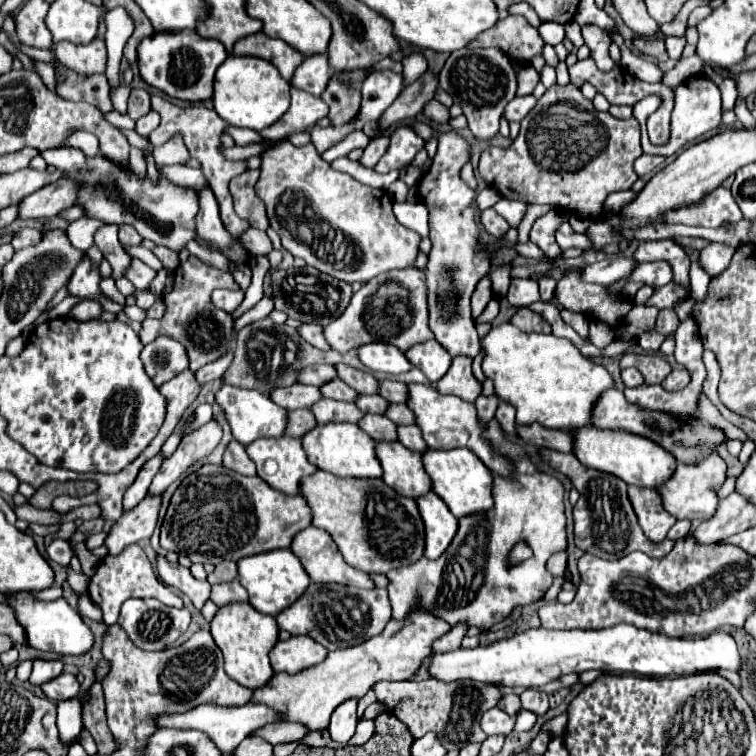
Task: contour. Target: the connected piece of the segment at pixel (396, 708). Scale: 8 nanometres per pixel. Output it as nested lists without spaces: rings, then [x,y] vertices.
[[[440,679],[398,683],[380,681],[372,687],[372,691],[376,693],[376,699],[388,707],[388,713],[398,717],[408,727],[412,739],[420,739],[434,731],[448,751],[460,749],[466,743],[482,743],[486,739],[486,733],[480,729],[480,715],[496,707],[496,699],[502,695],[498,687],[470,679],[452,683],[444,683]]]

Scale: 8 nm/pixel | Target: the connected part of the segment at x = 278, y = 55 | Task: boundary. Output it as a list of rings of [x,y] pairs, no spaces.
[[[256,33],[240,39],[234,45],[234,55],[252,55],[270,61],[288,83],[292,81],[296,67],[306,59],[304,55],[300,55],[300,51],[288,47],[288,43],[280,39],[272,39],[264,33]]]

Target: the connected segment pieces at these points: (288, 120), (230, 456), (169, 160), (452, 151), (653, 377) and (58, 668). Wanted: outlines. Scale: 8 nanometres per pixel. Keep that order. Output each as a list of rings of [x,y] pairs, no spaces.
[[[292,87],[292,105],[284,113],[284,119],[280,119],[280,123],[274,123],[260,135],[268,141],[280,141],[294,133],[302,133],[308,127],[314,127],[324,117],[328,117],[328,105],[322,99]]]
[[[232,441],[228,445],[228,451],[224,453],[224,467],[236,471],[236,473],[242,473],[242,475],[248,475],[248,477],[254,477],[256,475],[256,467],[252,463],[252,459],[248,457],[246,453],[246,447],[240,445],[238,441]]]
[[[174,133],[164,145],[154,147],[152,153],[158,165],[186,165],[190,161],[190,153],[180,133]]]
[[[414,123],[418,135],[426,141],[432,133],[438,135],[438,151],[434,155],[432,169],[426,171],[420,181],[420,201],[430,209],[430,239],[432,251],[426,265],[428,279],[428,305],[430,305],[430,329],[436,341],[452,355],[476,357],[480,341],[476,335],[474,319],[470,315],[470,295],[476,283],[488,275],[492,257],[484,251],[478,251],[478,227],[474,221],[474,211],[470,207],[474,191],[460,179],[460,169],[470,157],[466,141],[456,133],[438,133],[428,123]]]
[[[626,353],[620,361],[620,367],[636,367],[642,377],[644,383],[648,385],[656,385],[662,383],[662,379],[672,371],[670,363],[662,357],[662,355],[638,355],[638,353]]]
[[[34,661],[32,673],[30,673],[30,683],[40,687],[48,683],[50,679],[56,679],[62,673],[62,663],[60,661]]]

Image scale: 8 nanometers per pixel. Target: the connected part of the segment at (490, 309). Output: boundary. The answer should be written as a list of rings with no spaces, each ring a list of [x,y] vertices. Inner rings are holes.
[[[492,299],[492,301],[486,305],[484,313],[476,319],[476,323],[490,323],[496,315],[498,315],[498,299]]]

